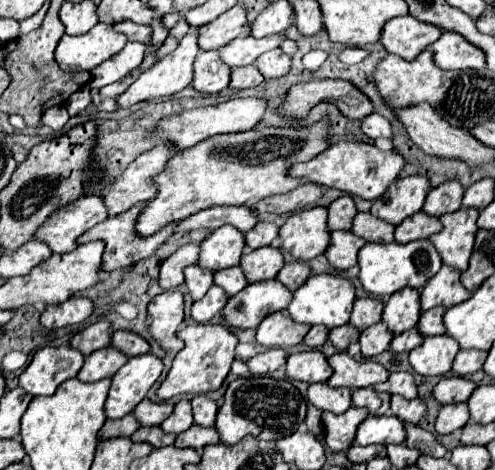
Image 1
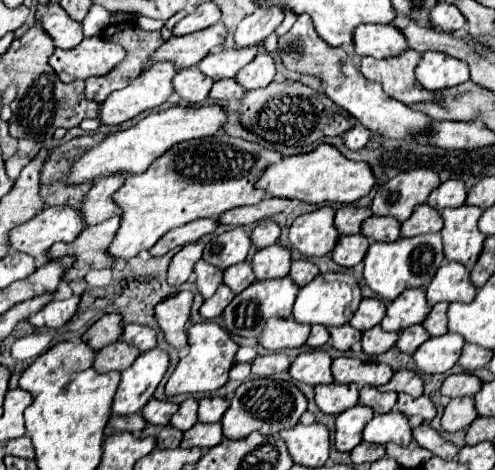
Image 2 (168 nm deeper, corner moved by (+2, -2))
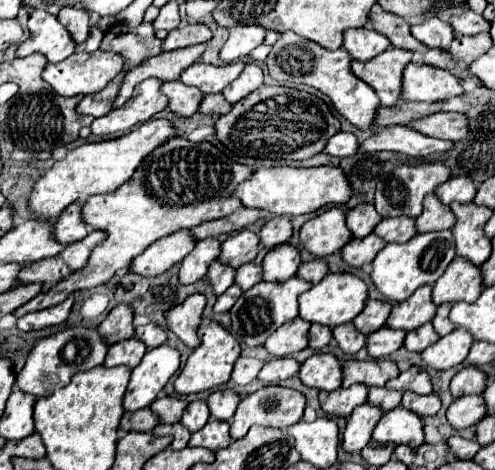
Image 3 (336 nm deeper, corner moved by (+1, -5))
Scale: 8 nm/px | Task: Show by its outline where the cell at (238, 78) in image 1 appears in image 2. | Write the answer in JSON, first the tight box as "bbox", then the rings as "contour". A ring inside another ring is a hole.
{"bbox":[208,78,244,100],"contour":[[[224,78],[224,82],[214,82],[208,96],[214,98],[214,100],[230,100],[230,98],[240,100],[244,96],[244,88],[236,86],[234,78]]]}

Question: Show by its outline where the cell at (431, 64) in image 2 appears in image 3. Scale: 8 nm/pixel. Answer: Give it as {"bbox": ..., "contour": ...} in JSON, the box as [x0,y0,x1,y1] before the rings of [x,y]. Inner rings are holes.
{"bbox":[403,63,461,101],"contour":[[[409,63],[403,73],[403,101],[445,101],[461,95],[459,79],[445,69],[433,65]]]}

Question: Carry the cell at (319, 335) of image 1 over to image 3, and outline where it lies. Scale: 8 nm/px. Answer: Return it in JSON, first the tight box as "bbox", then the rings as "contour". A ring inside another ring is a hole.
{"bbox":[309,323,331,351],"contour":[[[313,323],[311,325],[311,331],[309,331],[309,347],[315,349],[315,351],[321,351],[329,341],[331,341],[331,329],[325,327],[325,325],[319,325],[319,323]]]}

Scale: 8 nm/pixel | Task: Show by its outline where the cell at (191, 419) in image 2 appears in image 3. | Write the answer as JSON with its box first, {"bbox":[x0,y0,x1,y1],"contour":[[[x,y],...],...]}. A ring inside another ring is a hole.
{"bbox":[181,401,209,433],"contour":[[[205,401],[189,403],[183,417],[181,417],[181,425],[185,425],[191,433],[199,431],[207,421],[209,421],[209,409],[207,409]]]}

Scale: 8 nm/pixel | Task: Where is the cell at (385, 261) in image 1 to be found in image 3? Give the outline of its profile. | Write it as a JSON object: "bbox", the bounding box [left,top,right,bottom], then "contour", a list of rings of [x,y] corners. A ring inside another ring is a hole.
{"bbox":[371,231,455,303],"contour":[[[435,231],[435,233],[417,233],[407,243],[387,243],[377,257],[373,259],[371,281],[385,295],[387,301],[399,303],[413,295],[413,291],[421,285],[433,285],[447,269],[447,265],[455,257],[455,245],[451,231]]]}

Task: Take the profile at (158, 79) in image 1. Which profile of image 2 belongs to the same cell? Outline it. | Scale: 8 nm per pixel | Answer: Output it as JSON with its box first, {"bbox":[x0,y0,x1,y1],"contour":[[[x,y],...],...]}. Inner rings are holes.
{"bbox":[100,62,176,126],"contour":[[[158,62],[152,70],[142,72],[126,88],[106,98],[100,110],[100,122],[108,126],[122,124],[144,110],[162,106],[172,94],[172,74],[176,74],[176,68],[170,62]]]}

